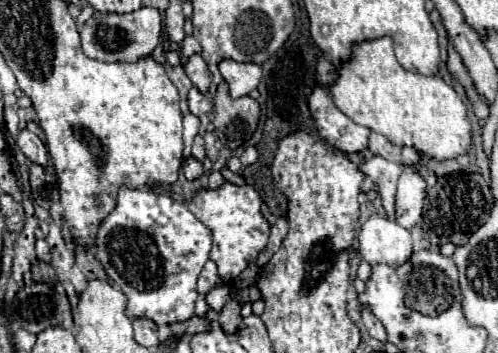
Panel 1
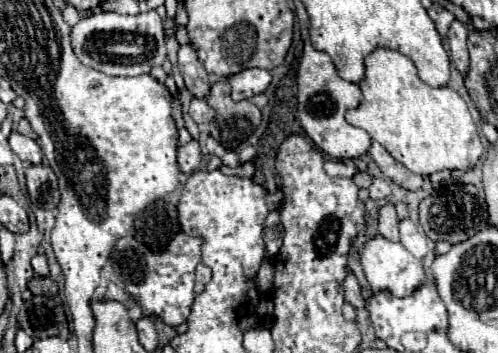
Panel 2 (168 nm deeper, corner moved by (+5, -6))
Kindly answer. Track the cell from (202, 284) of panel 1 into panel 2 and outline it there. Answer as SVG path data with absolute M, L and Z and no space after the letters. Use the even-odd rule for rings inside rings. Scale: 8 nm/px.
M200 263L198 267L196 267L196 285L194 285L194 291L196 293L202 293L202 289L204 289L204 285L210 281L210 269L204 265L204 263Z

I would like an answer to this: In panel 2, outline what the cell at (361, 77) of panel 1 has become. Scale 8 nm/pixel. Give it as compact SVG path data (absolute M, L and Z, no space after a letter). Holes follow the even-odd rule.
M378 47L364 59L364 79L358 83L364 99L358 107L346 111L346 121L354 127L364 129L374 141L378 141L396 161L404 163L410 171L418 175L432 175L442 169L472 169L482 155L482 143L476 131L476 125L470 117L468 105L464 99L450 87L430 87L426 85L418 73L414 63L400 55L398 51Z

